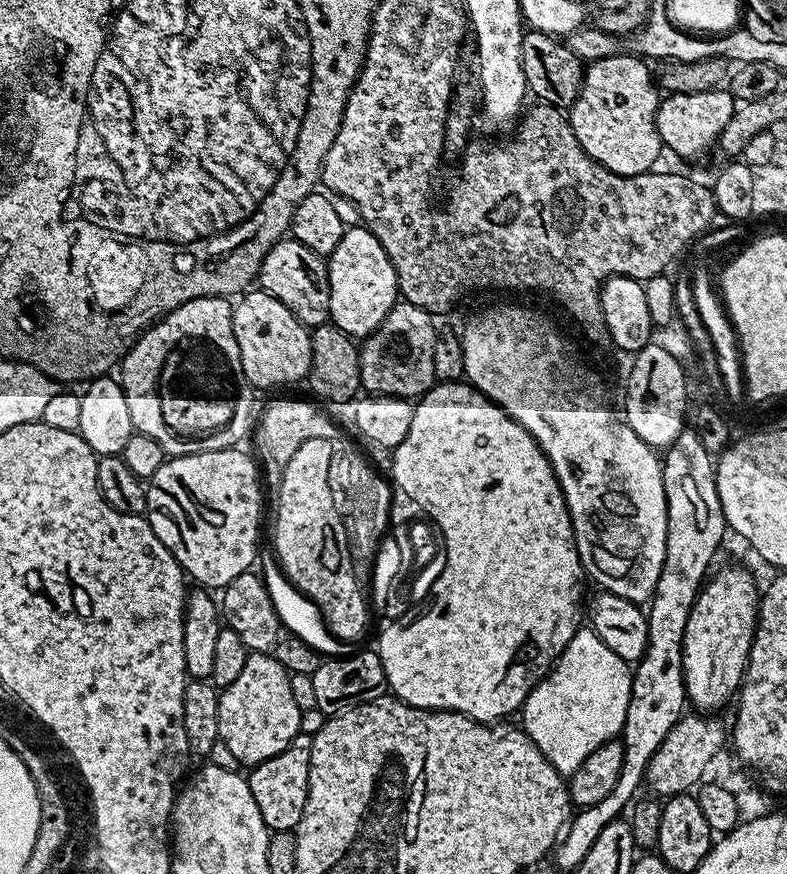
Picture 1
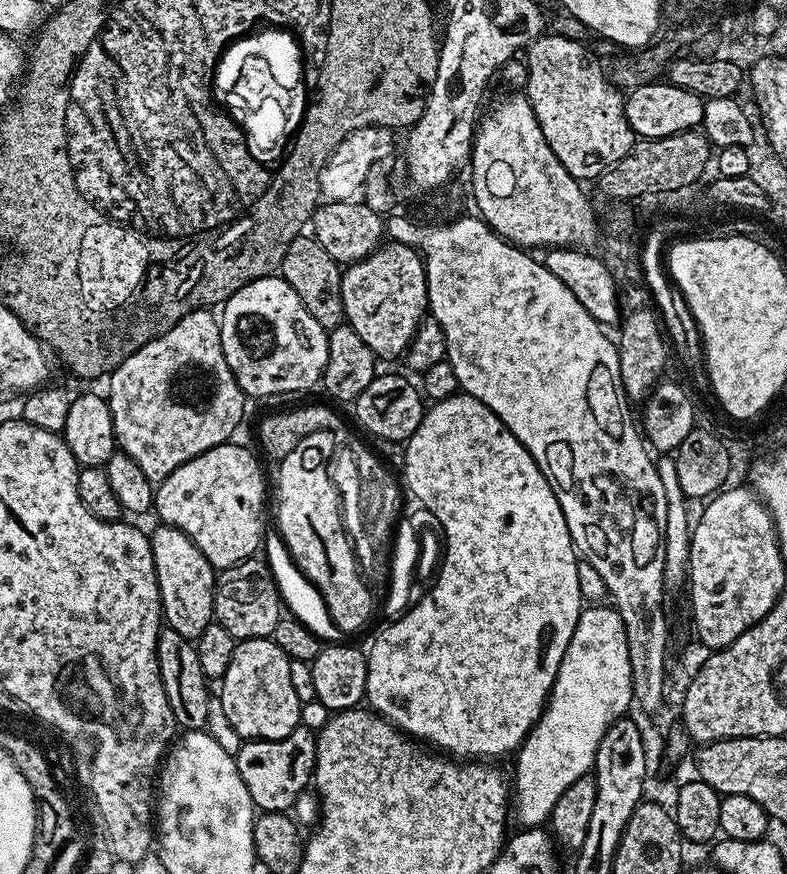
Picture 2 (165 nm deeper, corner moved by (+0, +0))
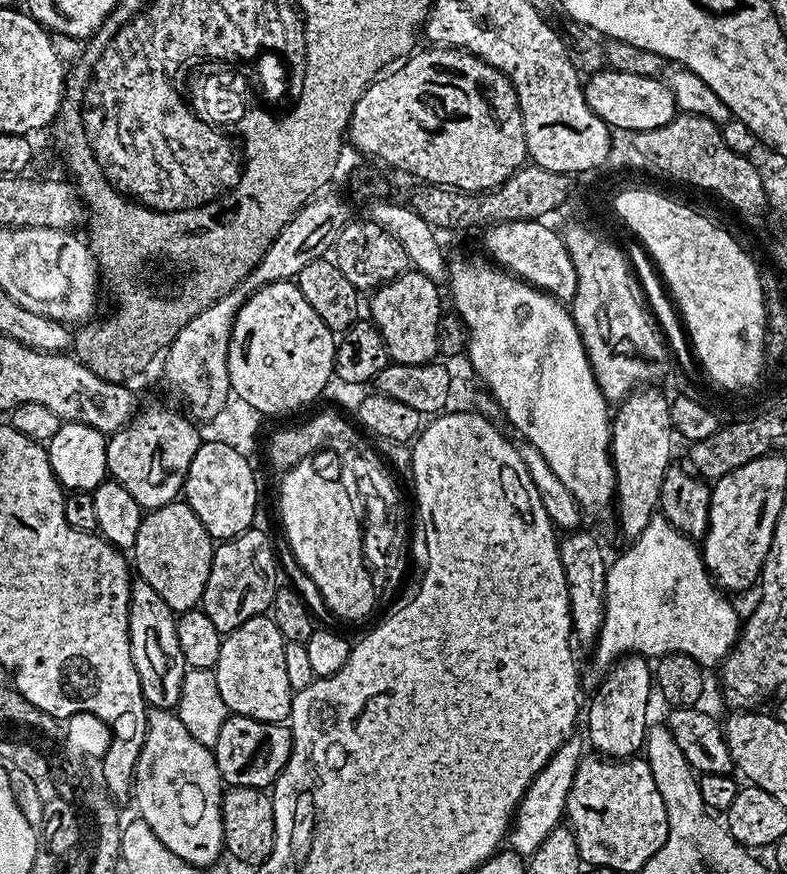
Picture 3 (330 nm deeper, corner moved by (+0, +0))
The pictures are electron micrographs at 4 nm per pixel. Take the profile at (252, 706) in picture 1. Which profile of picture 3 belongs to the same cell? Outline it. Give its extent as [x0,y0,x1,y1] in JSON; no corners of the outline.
[214,614,294,724]

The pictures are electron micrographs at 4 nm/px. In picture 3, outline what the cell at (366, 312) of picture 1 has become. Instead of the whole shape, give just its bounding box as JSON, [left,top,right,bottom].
[370,270,442,364]

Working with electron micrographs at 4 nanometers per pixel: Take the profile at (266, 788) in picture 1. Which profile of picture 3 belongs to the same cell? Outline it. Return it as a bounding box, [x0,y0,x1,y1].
[214,715,292,789]

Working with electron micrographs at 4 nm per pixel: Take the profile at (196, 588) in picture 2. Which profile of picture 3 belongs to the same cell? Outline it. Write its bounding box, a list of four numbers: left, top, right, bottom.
[130,499,214,614]

